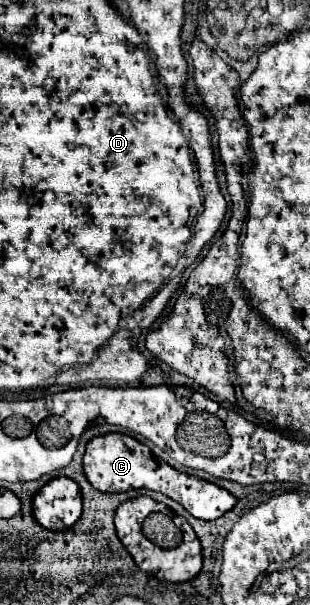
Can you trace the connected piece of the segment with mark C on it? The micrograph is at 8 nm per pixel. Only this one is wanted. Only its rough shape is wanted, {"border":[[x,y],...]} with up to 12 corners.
{"border":[[128,434],[92,438],[82,464],[100,492],[156,490],[194,518],[236,504],[228,490],[158,460]]}

